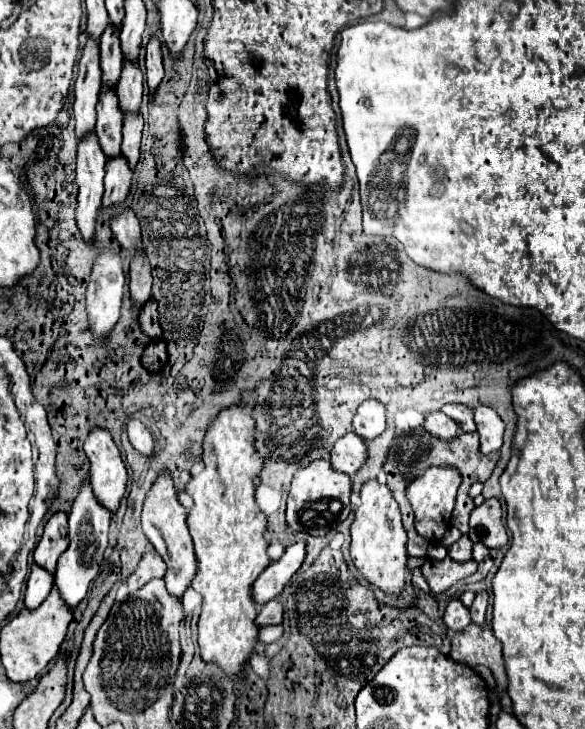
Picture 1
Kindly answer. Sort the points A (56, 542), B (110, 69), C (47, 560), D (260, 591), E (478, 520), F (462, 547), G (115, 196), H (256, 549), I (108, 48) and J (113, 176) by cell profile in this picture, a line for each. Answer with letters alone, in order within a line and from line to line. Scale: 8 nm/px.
A C
B I
D
E
F
G J
H

